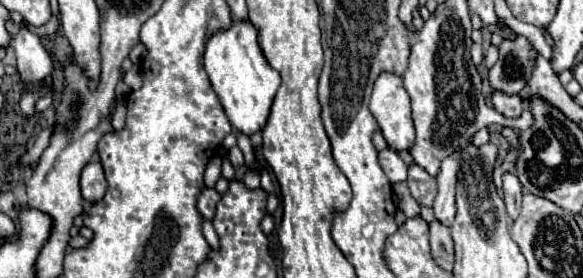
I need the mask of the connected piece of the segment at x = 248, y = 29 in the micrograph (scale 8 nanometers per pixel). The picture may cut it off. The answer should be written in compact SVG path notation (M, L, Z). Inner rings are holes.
M233 19L227 29L217 29L205 49L205 71L211 79L215 93L221 99L221 105L231 121L231 125L247 135L263 129L269 117L273 97L281 85L279 73L267 63L259 47L259 31L251 21Z

